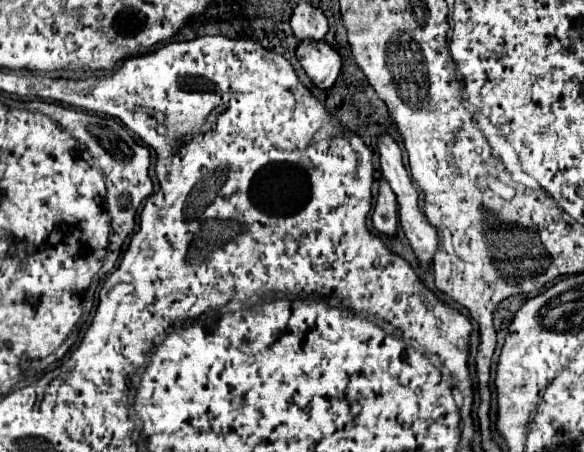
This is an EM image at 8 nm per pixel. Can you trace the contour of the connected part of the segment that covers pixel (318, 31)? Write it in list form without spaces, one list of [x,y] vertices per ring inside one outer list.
[[[299,3],[291,15],[291,29],[299,41],[323,39],[325,33],[329,31],[329,21],[319,7],[313,7],[309,3]]]

